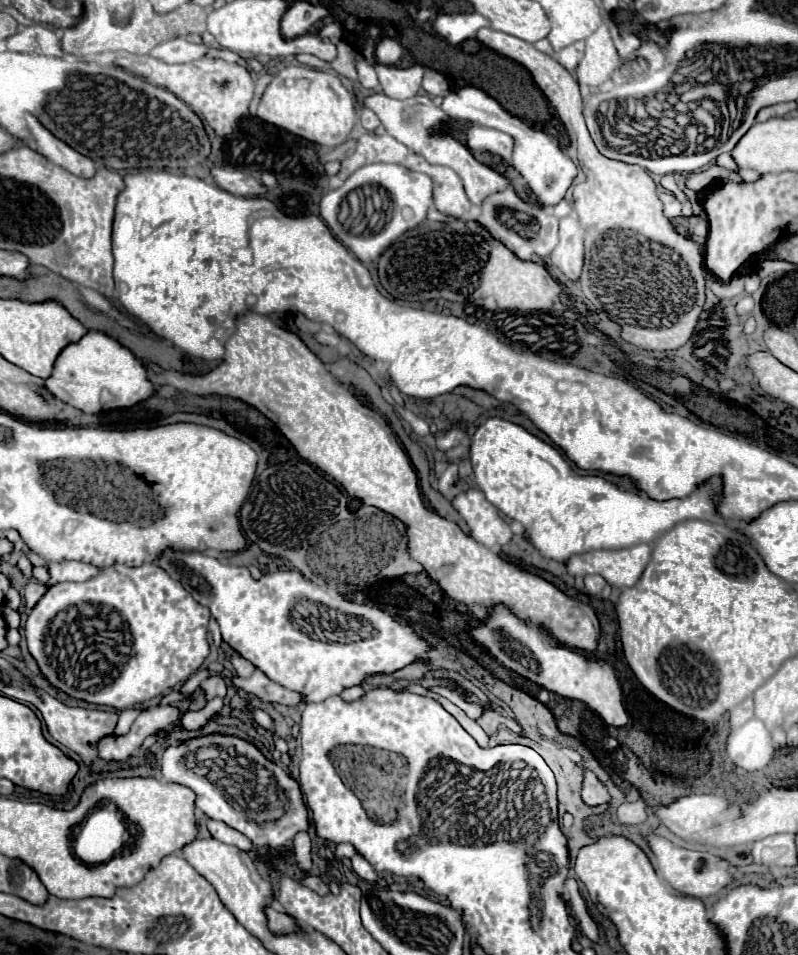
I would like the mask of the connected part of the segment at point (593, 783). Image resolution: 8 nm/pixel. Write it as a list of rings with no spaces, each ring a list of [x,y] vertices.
[[[589,769],[583,771],[583,783],[581,783],[581,799],[587,807],[597,807],[597,805],[607,805],[611,803],[611,795],[607,787],[597,779],[597,775]]]

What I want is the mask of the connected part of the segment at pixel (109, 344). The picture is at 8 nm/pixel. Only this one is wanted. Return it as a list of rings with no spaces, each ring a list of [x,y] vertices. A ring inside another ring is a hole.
[[[87,331],[81,341],[65,345],[57,355],[53,373],[45,379],[45,387],[57,399],[89,415],[109,409],[129,409],[155,393],[155,385],[149,381],[141,361],[103,331]]]

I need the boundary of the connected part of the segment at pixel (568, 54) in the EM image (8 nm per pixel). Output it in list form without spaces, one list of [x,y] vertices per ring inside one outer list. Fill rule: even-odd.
[[[577,45],[577,49],[575,49],[575,47],[565,47],[565,49],[561,49],[561,51],[559,51],[557,61],[561,61],[561,65],[565,65],[571,73],[575,73],[575,67],[579,65],[581,57],[583,57],[583,51],[581,51],[581,47],[579,47],[579,45]],[[575,51],[579,51],[579,55],[577,55]]]

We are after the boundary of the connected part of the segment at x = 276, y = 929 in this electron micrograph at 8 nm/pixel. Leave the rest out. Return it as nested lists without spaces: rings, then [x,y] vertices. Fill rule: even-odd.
[[[265,907],[265,917],[267,917],[267,927],[273,935],[289,935],[303,931],[291,915],[283,911],[275,911],[273,907]]]

